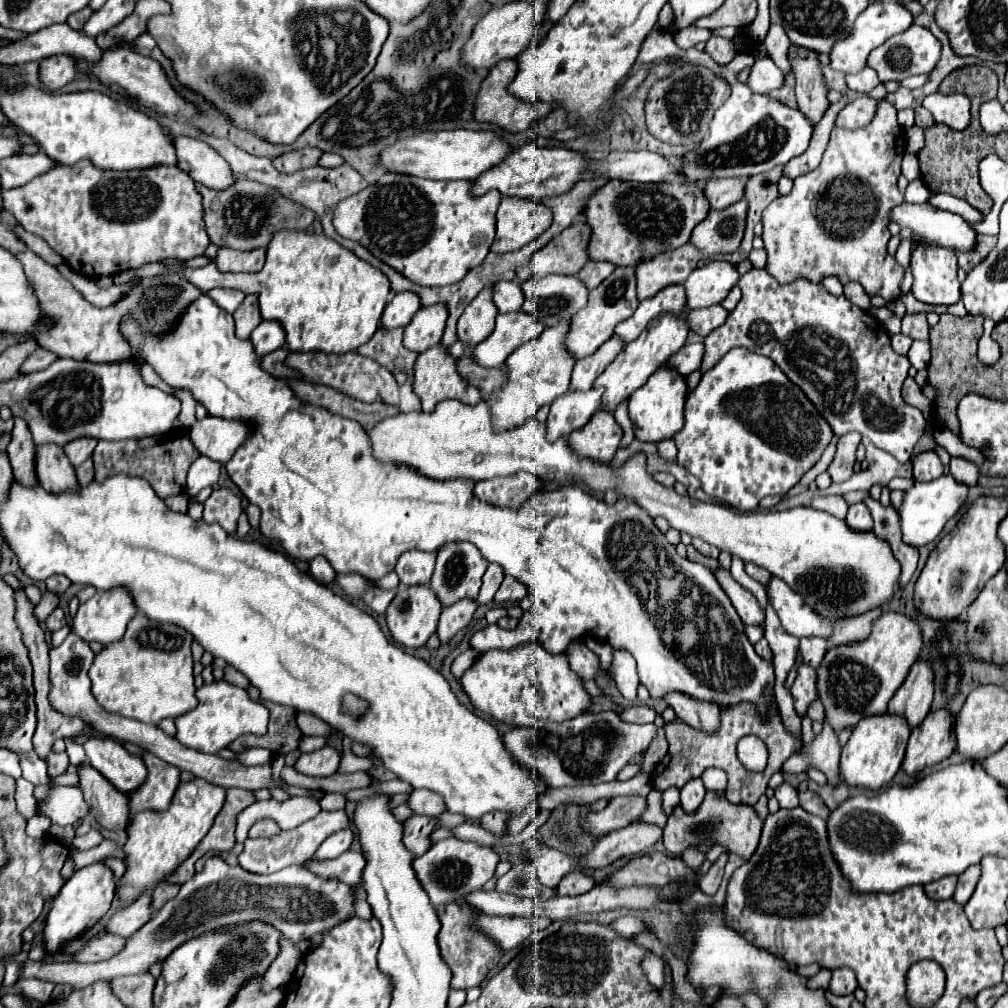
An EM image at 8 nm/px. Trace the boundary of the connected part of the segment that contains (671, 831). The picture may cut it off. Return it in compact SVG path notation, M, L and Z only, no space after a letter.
M707 791L703 803L699 805L699 809L695 813L685 813L681 805L677 805L671 815L667 817L667 825L665 825L665 833L663 833L663 841L669 853L673 855L681 855L683 849L687 849L689 845L701 845L705 841L723 845L725 849L729 849L731 853L749 859L753 855L753 849L757 847L757 837L761 835L761 825L763 821L757 817L755 809L747 803L729 803L725 793L717 793L717 791Z

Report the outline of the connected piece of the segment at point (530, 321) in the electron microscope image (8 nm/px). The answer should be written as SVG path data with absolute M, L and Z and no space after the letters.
M499 313L493 333L471 349L471 359L481 367L503 369L509 355L543 333L543 325L529 313Z

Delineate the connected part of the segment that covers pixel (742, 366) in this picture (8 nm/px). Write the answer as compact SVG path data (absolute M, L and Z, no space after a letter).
M733 347L713 369L709 369L709 371L703 373L699 385L689 393L687 405L685 405L685 425L683 425L681 431L677 431L677 433L673 435L673 441L675 441L677 449L679 449L677 463L679 463L681 467L685 467L691 475L695 475L695 477L701 481L701 489L703 489L707 495L709 495L709 493L719 493L715 499L719 499L719 501L731 505L733 509L737 509L737 511L753 511L753 509L757 509L757 505L759 505L759 501L761 501L763 497L783 495L783 493L787 493L793 485L797 485L799 479L819 461L819 457L823 455L823 451L825 451L825 447L829 445L831 437L833 437L833 431L831 431L831 425L827 423L827 419L823 417L823 413L817 411L815 403L809 401L809 397L807 397L795 383L791 383L789 377L787 377L781 369L777 369L777 365L773 365L773 361L771 361L769 357L751 353L751 351L745 349L745 347Z

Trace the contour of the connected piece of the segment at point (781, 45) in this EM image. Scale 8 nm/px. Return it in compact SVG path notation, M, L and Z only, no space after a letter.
M771 25L769 27L769 33L763 41L763 45L767 47L767 53L769 57L775 61L775 65L783 71L783 75L789 75L791 73L791 65L787 61L787 49L791 45L789 37L785 35L785 31L781 29L781 25Z

